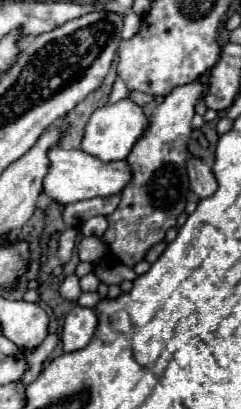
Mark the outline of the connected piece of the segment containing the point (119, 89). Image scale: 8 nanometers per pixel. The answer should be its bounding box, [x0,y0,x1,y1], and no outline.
[108,77,128,103]

